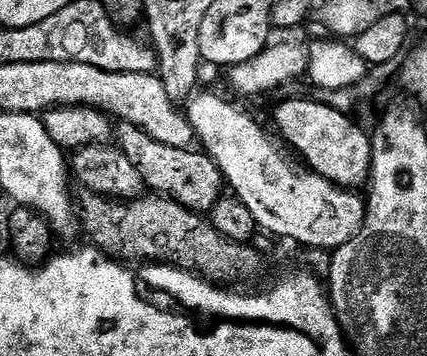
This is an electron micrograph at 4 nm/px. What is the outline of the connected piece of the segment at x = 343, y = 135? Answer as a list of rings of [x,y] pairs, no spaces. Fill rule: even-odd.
[[[313,98],[287,99],[275,109],[275,127],[283,134],[282,142],[295,147],[295,151],[304,159],[306,166],[314,171],[316,175],[325,177],[330,183],[343,187],[346,191],[358,192],[368,186],[371,177],[371,140],[372,136],[367,135],[354,123],[355,120],[350,114],[338,112],[330,106],[317,103]]]

